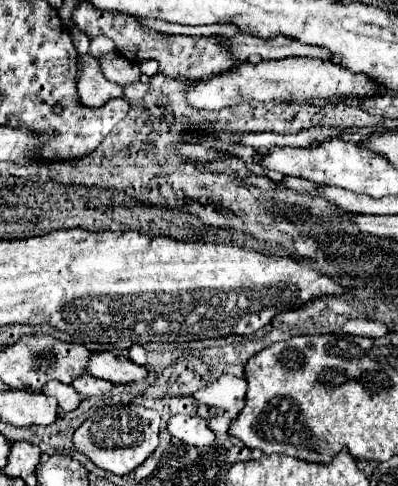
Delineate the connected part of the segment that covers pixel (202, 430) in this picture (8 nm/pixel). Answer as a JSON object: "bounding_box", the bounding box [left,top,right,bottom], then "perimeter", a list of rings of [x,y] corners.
{"bounding_box":[167,415,215,445],"perimeter":[[[175,415],[175,417],[171,417],[169,421],[167,421],[167,431],[173,435],[173,437],[177,437],[179,441],[183,441],[183,443],[189,443],[189,445],[211,445],[213,441],[215,441],[215,435],[213,435],[213,431],[207,427],[207,421],[203,419],[203,417],[199,417],[199,415]]]}

